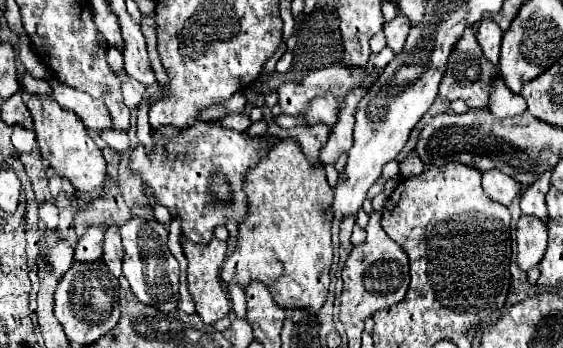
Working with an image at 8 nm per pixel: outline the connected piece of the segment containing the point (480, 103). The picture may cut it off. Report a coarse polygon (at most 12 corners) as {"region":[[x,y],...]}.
{"region":[[472,28],[456,44],[440,96],[488,108],[494,66]]}

